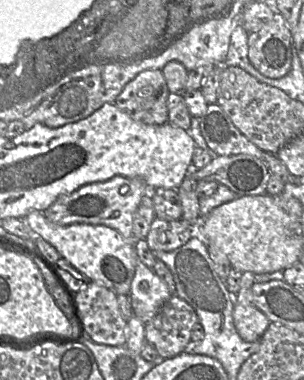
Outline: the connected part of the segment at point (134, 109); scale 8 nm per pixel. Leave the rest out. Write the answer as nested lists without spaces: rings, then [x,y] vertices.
[[[146,70],[126,84],[114,105],[131,119],[146,125],[168,122],[168,90],[161,70]]]

